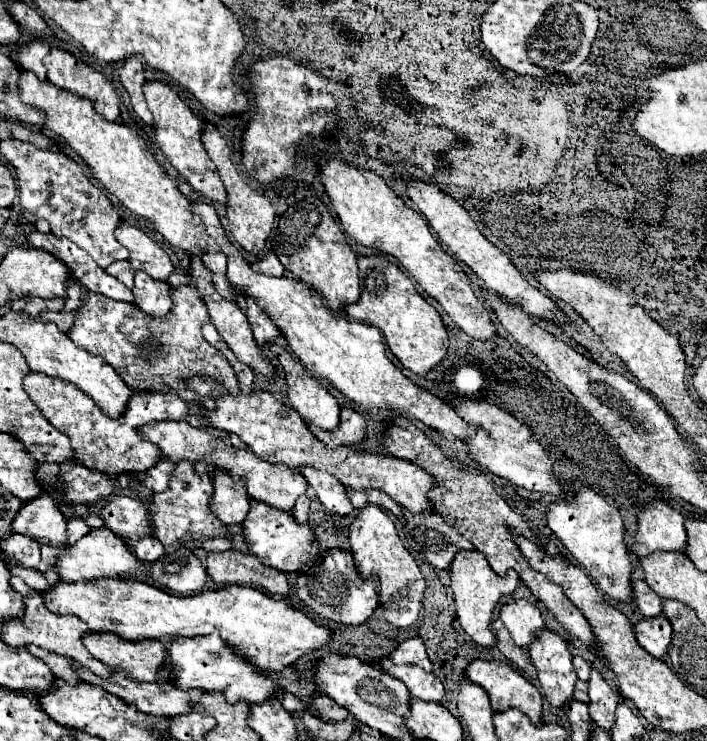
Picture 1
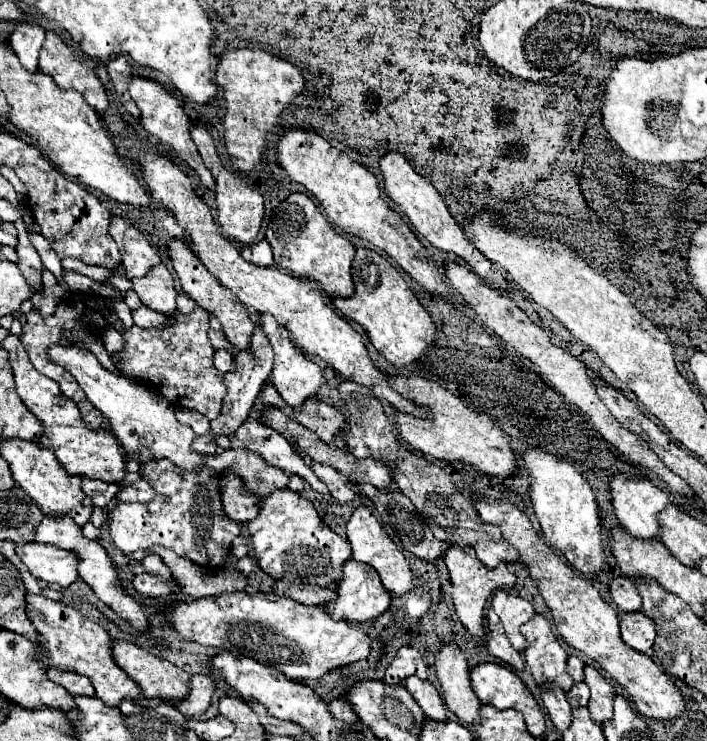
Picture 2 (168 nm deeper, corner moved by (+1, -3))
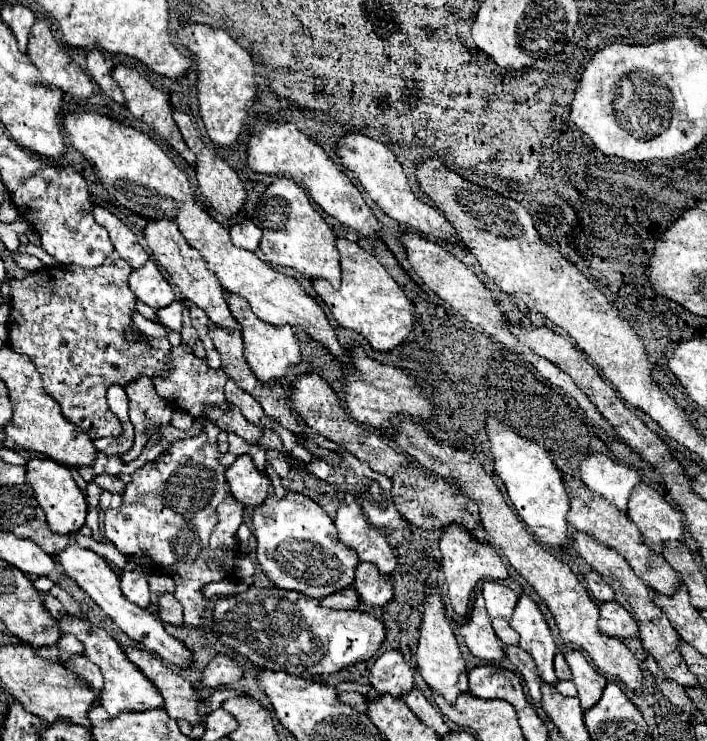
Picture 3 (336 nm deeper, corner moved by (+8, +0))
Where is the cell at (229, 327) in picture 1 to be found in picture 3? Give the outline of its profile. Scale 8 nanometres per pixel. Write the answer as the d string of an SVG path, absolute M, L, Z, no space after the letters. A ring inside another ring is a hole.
M149 220L145 230L143 230L143 236L145 236L145 242L151 248L153 256L167 270L169 278L173 280L173 284L177 286L177 290L183 294L185 300L189 300L191 304L205 310L213 324L225 326L225 328L231 328L231 330L239 330L239 322L229 312L229 306L225 302L225 292L223 292L219 280L215 278L213 272L207 270L207 264L199 256L199 252L195 252L195 248L191 248L185 242L185 238L177 230L175 222L171 222L171 220Z

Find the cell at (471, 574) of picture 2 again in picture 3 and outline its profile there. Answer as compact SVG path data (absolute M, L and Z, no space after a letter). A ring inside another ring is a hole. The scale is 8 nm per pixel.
M451 524L445 528L439 540L439 548L441 548L441 566L443 566L447 588L449 588L449 600L451 600L453 610L459 616L467 614L471 592L475 590L479 580L505 580L507 578L507 566L503 564L497 550L489 542L481 542L475 536L471 536L459 524Z

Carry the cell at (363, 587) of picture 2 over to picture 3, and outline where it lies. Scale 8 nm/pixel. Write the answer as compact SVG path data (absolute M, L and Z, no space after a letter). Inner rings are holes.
M361 562L355 572L353 588L359 592L361 602L369 606L385 606L393 598L393 582L389 576L379 574L375 564Z

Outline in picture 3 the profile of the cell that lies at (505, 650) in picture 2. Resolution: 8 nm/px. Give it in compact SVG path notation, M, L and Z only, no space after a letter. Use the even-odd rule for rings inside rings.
M481 592L475 594L475 602L471 612L467 614L467 622L457 626L459 634L463 636L469 652L481 660L501 660L505 658L503 654L503 642L497 640L491 620L485 610L485 602Z

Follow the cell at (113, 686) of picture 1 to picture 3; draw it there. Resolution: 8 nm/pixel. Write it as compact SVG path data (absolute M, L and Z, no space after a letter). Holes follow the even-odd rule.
M219 654L205 668L203 680L201 680L199 686L217 688L217 686L233 684L233 682L237 682L241 678L243 678L243 668L237 664L237 660L227 656L227 654Z

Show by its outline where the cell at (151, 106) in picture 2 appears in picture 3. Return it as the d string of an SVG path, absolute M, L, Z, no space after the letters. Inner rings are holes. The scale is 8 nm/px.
M119 64L119 66L115 66L115 68L111 70L111 76L113 76L113 80L121 86L121 90L123 90L123 94L125 94L125 100L127 100L125 106L129 108L129 112L131 112L135 118L139 118L141 122L145 122L147 126L151 126L161 138L165 138L165 140L193 166L193 164L195 164L195 154L187 148L187 144L183 142L183 136L181 136L177 124L173 122L173 108L171 108L171 104L169 104L167 96L165 96L163 92L159 92L157 88L153 88L135 68L127 68L127 66Z

